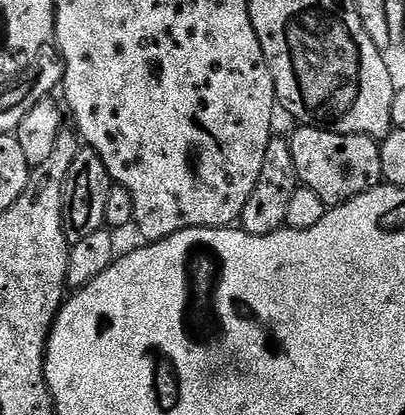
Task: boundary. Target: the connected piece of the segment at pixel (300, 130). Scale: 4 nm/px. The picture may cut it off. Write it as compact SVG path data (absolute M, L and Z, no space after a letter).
M299 126L296 129L289 136L289 143L300 185L313 190L313 194L321 197L321 202L329 206L344 204L357 198L357 194L365 194L369 189L378 188L384 183L380 141L371 136L330 132L328 128Z

